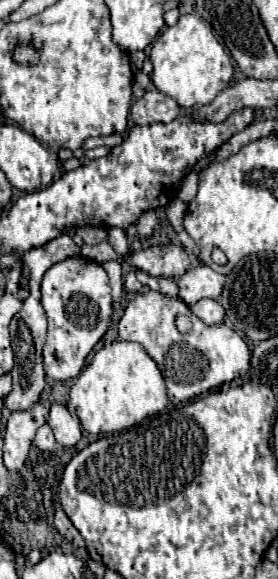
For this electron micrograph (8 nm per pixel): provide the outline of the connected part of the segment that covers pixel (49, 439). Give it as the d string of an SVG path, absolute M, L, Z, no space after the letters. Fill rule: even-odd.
M44 425L44 427L40 427L40 429L36 431L34 443L38 445L40 451L54 451L54 449L56 449L56 441L54 441L52 429L50 429L48 425Z

